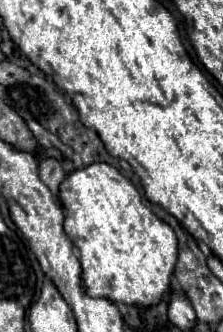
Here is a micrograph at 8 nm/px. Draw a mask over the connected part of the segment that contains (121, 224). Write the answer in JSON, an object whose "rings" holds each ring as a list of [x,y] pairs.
{"rings":[[[96,162],[66,174],[58,196],[64,208],[64,232],[80,252],[80,280],[86,288],[86,294],[136,306],[156,304],[170,286],[170,276],[178,260],[178,242],[174,230],[142,204],[140,192],[134,188],[134,184],[114,166]]]}

